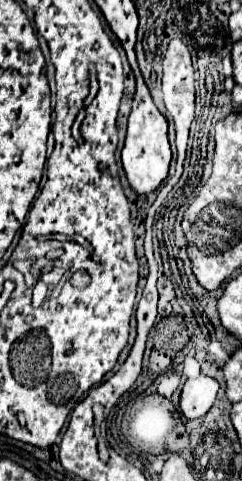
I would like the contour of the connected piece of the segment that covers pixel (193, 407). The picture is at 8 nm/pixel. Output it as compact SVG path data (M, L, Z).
M206 375L188 379L184 383L184 393L180 393L180 411L186 419L198 419L208 413L208 409L214 405L216 393L218 393L218 381Z

